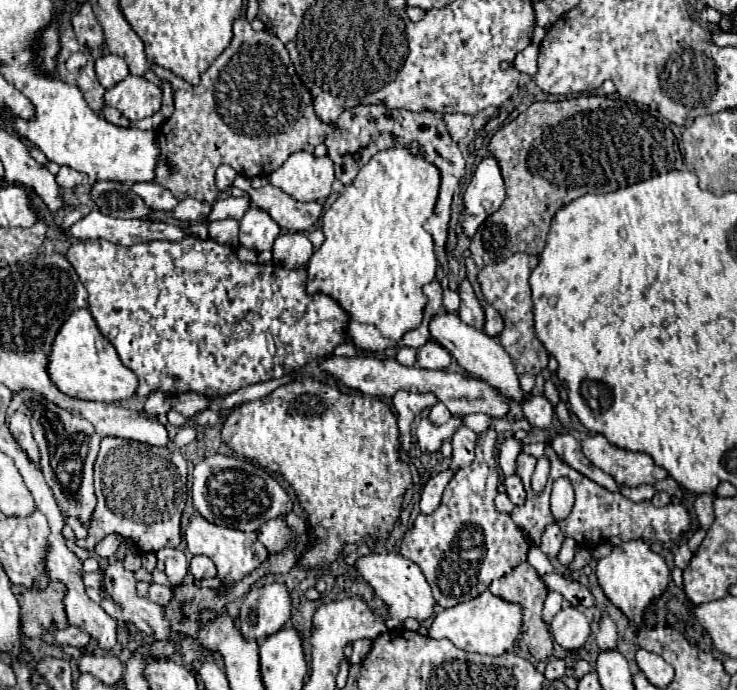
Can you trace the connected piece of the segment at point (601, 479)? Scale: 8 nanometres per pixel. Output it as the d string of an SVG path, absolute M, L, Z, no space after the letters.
M558 434L556 438L550 440L550 446L552 450L560 456L560 460L568 466L572 466L576 472L584 474L586 478L594 480L596 484L604 486L606 490L612 490L614 492L614 478L606 472L602 472L600 468L592 466L592 462L582 454L580 450L580 442L576 438L572 438L570 434Z

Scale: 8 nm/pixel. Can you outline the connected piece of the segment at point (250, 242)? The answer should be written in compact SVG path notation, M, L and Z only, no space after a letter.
M252 206L240 220L240 244L250 250L272 250L272 244L278 238L278 234L280 226L272 220L268 212L256 206Z

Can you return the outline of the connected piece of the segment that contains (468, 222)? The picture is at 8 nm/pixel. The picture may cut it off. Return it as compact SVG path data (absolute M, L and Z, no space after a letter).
M488 154L476 168L472 182L464 192L464 232L474 236L480 224L492 216L504 202L504 180L500 166L492 154Z

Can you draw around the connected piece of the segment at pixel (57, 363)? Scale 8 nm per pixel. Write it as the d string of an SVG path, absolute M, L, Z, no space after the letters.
M86 308L74 310L60 326L48 354L48 374L60 392L80 400L118 402L130 398L138 386L136 374L120 362L116 348L102 336L96 320Z

